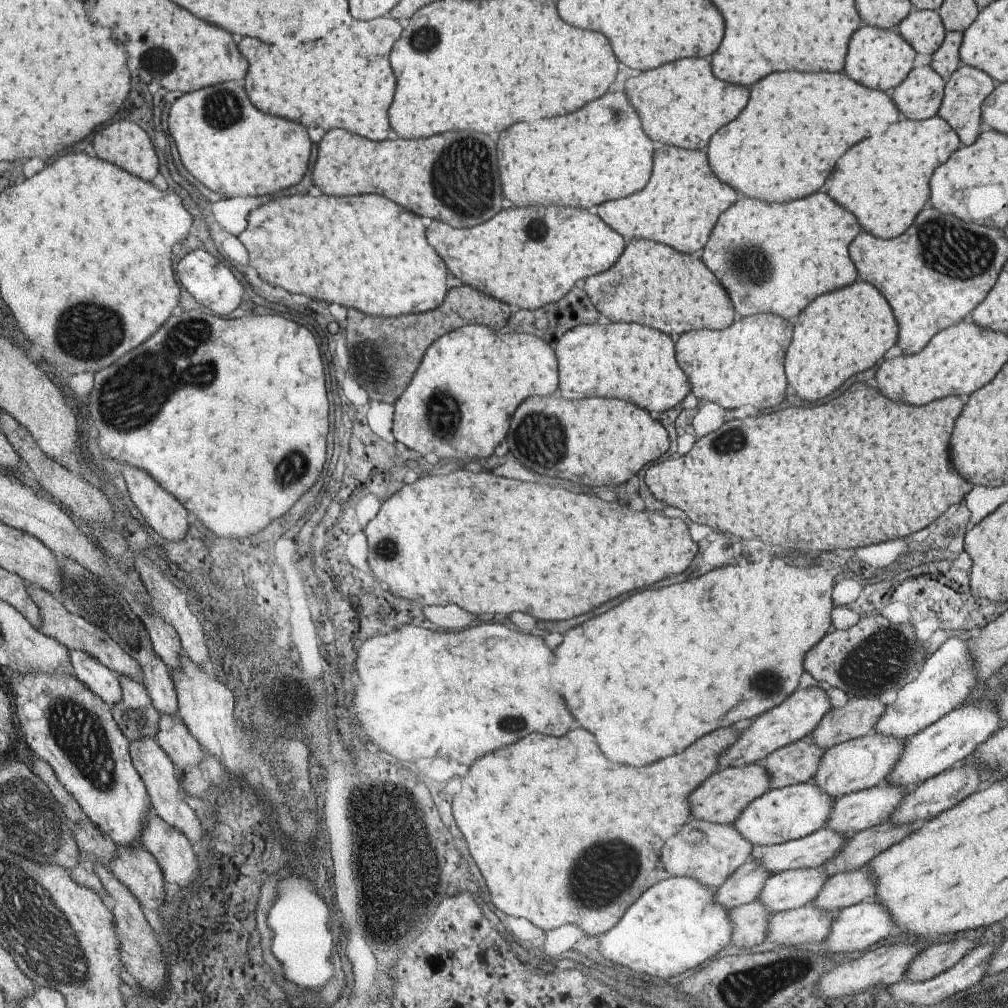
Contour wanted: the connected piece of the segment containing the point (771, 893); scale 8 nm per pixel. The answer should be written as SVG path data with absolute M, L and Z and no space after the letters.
M824 865L784 870L770 875L757 900L764 904L771 916L776 912L801 908L814 901L827 880Z

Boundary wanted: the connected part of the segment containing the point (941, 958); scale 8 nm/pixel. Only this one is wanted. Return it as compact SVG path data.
M966 937L932 944L914 958L914 962L906 970L903 980L911 982L931 980L934 976L952 968L976 946L976 940L968 940Z

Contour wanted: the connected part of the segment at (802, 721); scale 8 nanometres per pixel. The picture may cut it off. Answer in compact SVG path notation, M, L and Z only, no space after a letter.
M822 688L798 689L784 703L756 717L754 722L742 731L741 738L732 747L726 748L725 754L722 755L722 769L746 767L748 764L763 762L766 757L773 755L780 748L805 739L830 710L834 710L834 706L830 702L830 696Z

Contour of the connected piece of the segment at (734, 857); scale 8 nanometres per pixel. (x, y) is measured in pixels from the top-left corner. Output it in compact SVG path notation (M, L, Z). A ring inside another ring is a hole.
M692 817L685 827L674 834L674 840L668 840L662 848L661 860L669 877L690 876L706 884L706 888L716 890L749 860L753 850L750 840L746 840L734 825L713 824Z

